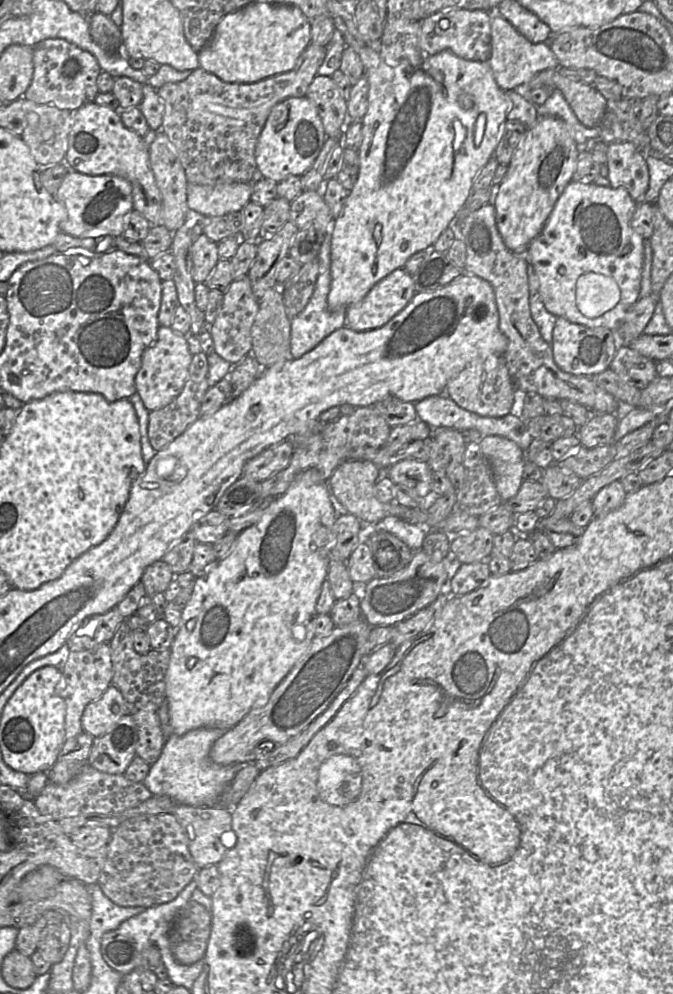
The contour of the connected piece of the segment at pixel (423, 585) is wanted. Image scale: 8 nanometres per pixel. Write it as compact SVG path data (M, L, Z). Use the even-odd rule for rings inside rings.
M418 550L410 563L394 576L375 577L368 583L354 583L354 588L361 593L362 619L371 627L394 626L427 606L437 605L447 589L450 572L448 560L434 562L426 552Z

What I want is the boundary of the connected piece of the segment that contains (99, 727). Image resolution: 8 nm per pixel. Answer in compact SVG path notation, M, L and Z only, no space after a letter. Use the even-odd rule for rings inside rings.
M112 684L99 699L86 706L81 718L83 731L94 738L103 736L128 714L127 701L120 690Z

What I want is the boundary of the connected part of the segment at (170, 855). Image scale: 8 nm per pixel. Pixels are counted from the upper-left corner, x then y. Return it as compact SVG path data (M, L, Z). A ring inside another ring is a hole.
M173 814L144 815L131 818L113 830L97 883L119 906L150 908L175 899L198 871L177 818Z

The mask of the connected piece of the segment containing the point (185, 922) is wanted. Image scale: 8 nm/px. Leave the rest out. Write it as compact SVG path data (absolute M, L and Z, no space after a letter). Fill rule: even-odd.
M191 899L179 911L170 930L170 947L175 959L184 965L204 959L211 928L211 912Z

